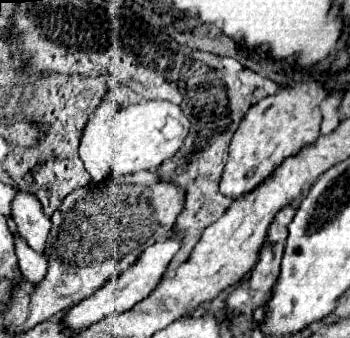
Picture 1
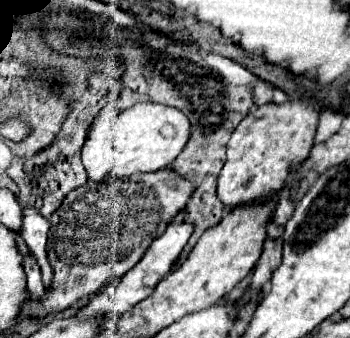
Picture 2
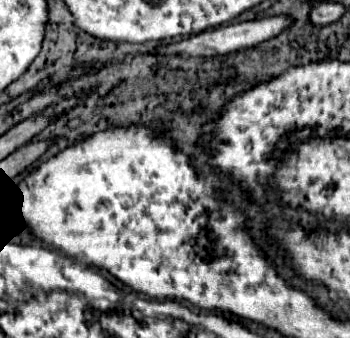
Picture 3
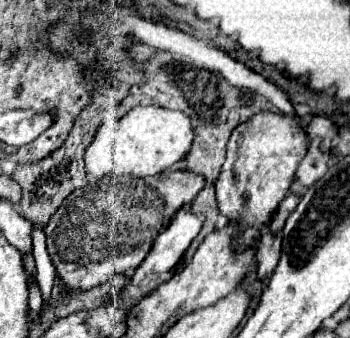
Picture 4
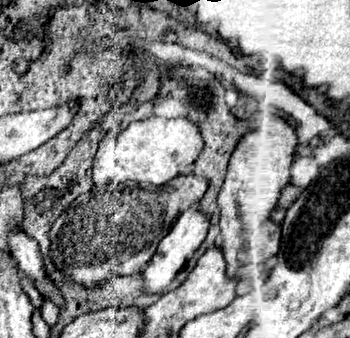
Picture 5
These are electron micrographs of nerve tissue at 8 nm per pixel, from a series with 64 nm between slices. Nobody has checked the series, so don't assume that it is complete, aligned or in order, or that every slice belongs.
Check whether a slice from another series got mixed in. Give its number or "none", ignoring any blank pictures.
3

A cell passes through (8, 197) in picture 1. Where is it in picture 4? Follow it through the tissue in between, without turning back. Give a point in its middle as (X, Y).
(19, 232)

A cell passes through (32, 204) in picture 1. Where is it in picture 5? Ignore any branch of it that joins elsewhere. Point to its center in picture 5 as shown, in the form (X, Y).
(50, 313)

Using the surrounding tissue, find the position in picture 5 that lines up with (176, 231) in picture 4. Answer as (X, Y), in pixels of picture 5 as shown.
(176, 238)

